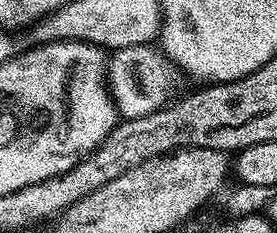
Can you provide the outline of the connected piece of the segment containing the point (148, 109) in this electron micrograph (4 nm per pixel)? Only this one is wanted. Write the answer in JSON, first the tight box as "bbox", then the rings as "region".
{"bbox":[108,45,180,120],"region":[[[133,45],[115,50],[108,61],[108,87],[123,120],[142,118],[165,108],[175,96],[178,77],[180,71],[176,64],[152,45]]]}

